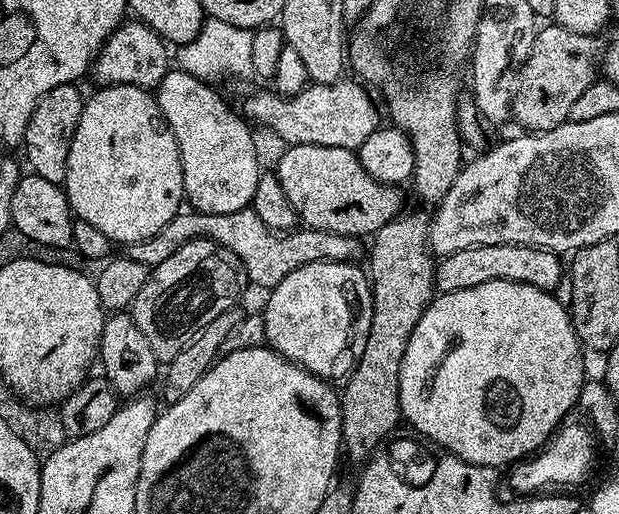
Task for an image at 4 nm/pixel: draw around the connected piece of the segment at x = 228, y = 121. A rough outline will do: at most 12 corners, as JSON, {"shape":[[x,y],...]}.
{"shape":[[160,80],[186,201],[248,209],[261,173],[252,127],[211,84]]}

